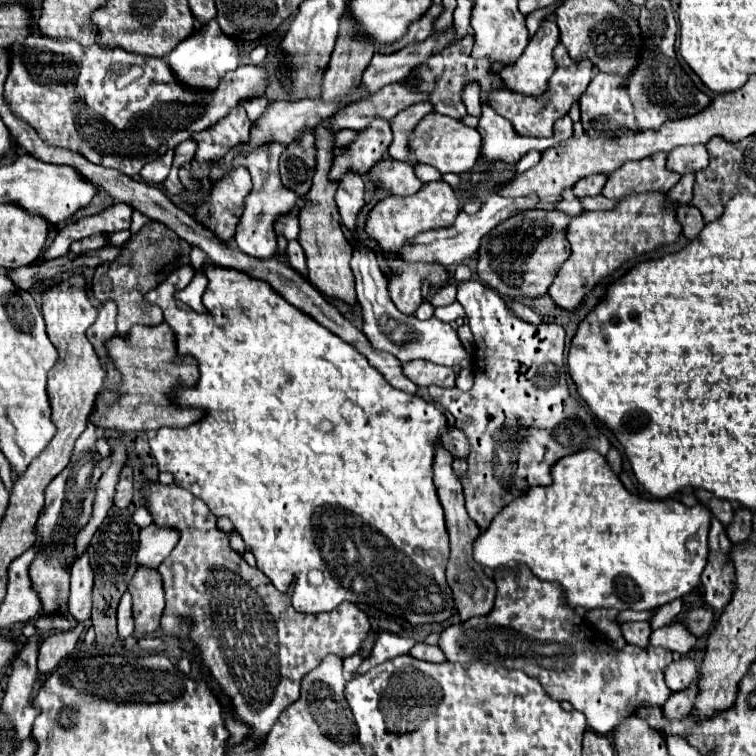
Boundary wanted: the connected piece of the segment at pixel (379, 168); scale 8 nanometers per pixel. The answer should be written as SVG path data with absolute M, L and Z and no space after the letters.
M391 158L379 160L375 168L367 174L367 178L375 182L383 182L383 190L397 196L415 194L423 186L423 182L415 176L413 166L409 162L397 162Z

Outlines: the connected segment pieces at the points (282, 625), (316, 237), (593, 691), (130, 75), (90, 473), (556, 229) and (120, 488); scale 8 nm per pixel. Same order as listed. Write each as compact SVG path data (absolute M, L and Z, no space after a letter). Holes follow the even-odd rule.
M151 482L145 484L143 490L155 524L175 526L181 532L181 540L173 548L173 554L157 568L163 576L167 596L161 628L167 634L175 634L179 640L191 638L195 642L201 660L209 668L211 676L217 680L223 692L231 696L231 712L235 712L235 716L243 716L243 720L247 720L247 724L255 728L255 736L251 736L247 744L239 744L239 748L233 748L233 752L237 754L257 748L263 744L263 738L267 736L271 726L279 720L279 714L299 698L301 680L305 674L317 668L329 654L349 658L359 652L359 644L369 632L369 620L353 602L343 602L335 610L323 614L295 612L289 596L279 594L271 580L259 568L251 568L243 560L243 556L229 546L227 534L215 526L215 516L203 500L195 498L175 484L171 484L171 488L165 488L159 482Z
M319 128L315 130L315 138L317 138L317 172L313 178L313 186L311 192L307 194L307 204L299 214L299 224L301 224L301 232L299 232L299 244L305 250L307 256L307 266L309 266L309 282L327 298L333 300L341 300L347 306L355 306L357 298L355 298L355 278L349 266L351 260L351 244L347 242L347 238L343 236L341 224L339 224L339 214L335 212L335 188L337 182L329 182L327 180L327 172L331 166L331 160L335 156L333 150L333 140L335 134L327 132L327 128Z
M525 566L511 570L511 568L499 568L493 574L493 580L497 584L497 596L493 610L483 618L471 618L461 624L453 624L441 632L439 648L447 656L449 662L461 662L471 664L473 660L483 660L491 664L503 664L505 668L517 668L523 670L529 676L535 676L541 680L545 692L553 700L567 700L573 704L575 710L583 712L587 716L587 724L593 732L607 736L619 720L625 720L633 716L643 706L663 706L671 694L671 690L663 682L663 670L673 662L673 654L667 648L657 646L631 646L625 648L613 648L605 640L601 640L567 604L563 586L541 582L533 576L531 570Z
M41 34L27 36L23 48L13 48L11 52L11 72L5 84L5 100L15 116L21 116L31 124L37 134L49 146L67 148L79 152L93 164L105 168L115 168L125 176L137 176L139 170L159 158L163 152L175 148L179 142L187 140L193 132L205 130L209 124L221 120L241 102L261 98L269 86L269 74L263 66L239 66L233 72L227 72L213 96L195 94L189 88L183 88L169 70L165 60L143 58L137 54L123 52L123 48L99 48L97 44L83 48L71 40L51 40ZM81 144L89 144L93 150L79 150Z
M87 424L85 432L77 438L71 462L67 468L57 474L51 484L45 490L45 508L43 516L39 518L39 528L37 528L37 538L43 542L43 552L33 560L31 564L31 580L33 586L43 602L43 612L47 608L55 608L55 600L63 600L63 606L67 608L67 592L69 592L69 572L63 572L63 560L71 556L71 544L75 544L75 532L87 524L87 518L91 516L91 504L95 496L95 484L99 482L101 476L101 456L95 450L99 434L93 424Z
M523 210L509 220L501 222L495 230L491 230L479 248L477 274L479 278L509 300L535 300L547 292L553 278L559 272L559 264L563 264L569 254L569 242L565 238L571 216L565 212L543 212L543 210Z
M127 466L123 468L123 476L117 484L117 494L115 494L115 506L117 508L127 508L133 500L133 470Z

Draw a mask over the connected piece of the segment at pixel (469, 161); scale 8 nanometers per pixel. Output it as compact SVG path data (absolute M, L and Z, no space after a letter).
M427 114L413 130L411 140L409 140L411 152L417 162L429 164L437 168L441 174L453 172L453 174L463 174L473 170L475 162L481 158L481 134L475 128L465 126L461 120L443 116L443 114Z

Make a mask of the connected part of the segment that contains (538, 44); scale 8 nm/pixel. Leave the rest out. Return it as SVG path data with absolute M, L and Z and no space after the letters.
M541 22L537 34L529 40L525 52L515 66L497 72L499 82L511 92L541 96L547 92L547 84L557 70L553 60L553 48L559 44L559 28L555 22Z

